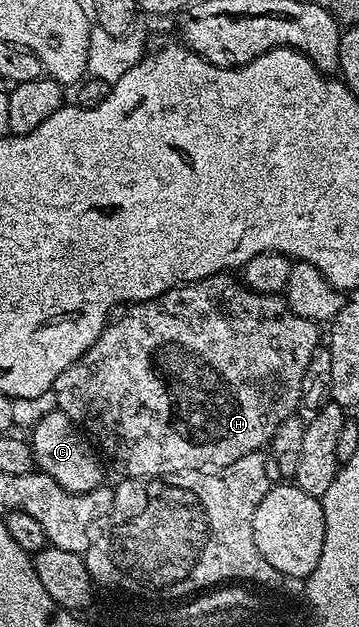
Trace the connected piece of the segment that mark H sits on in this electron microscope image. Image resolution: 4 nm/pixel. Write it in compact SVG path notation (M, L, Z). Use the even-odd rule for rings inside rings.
M228 272L212 274L209 278L176 286L162 296L150 299L149 302L135 303L123 311L125 314L117 322L109 321L102 333L96 337L94 345L77 362L67 366L57 376L56 383L50 391L55 409L75 422L89 439L94 440L101 451L104 449L120 465L121 475L130 478L159 478L162 474L173 474L183 470L221 470L223 466L234 464L234 460L242 460L244 454L263 451L271 443L278 424L282 424L282 420L293 417L299 411L302 376L306 376L306 368L321 345L321 327L293 314L288 309L287 301L280 294L259 294L248 289L243 281L236 279L235 282L232 276Z

